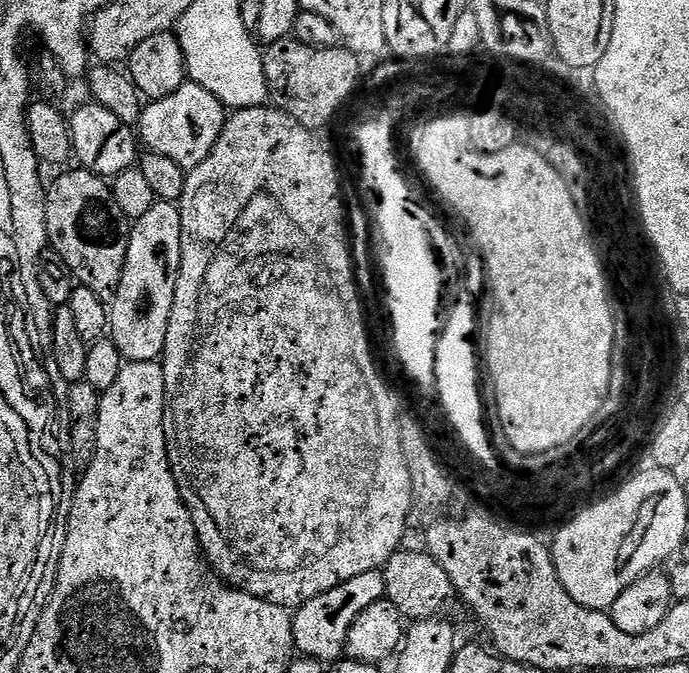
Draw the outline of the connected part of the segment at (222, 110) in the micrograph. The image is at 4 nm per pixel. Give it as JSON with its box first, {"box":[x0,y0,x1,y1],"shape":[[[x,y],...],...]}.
{"box":[138,82,226,170],"shape":[[[185,82],[178,90],[174,90],[174,94],[143,105],[143,112],[138,117],[138,123],[140,123],[138,136],[142,141],[143,147],[149,153],[168,158],[170,161],[176,163],[180,169],[191,170],[197,168],[212,153],[224,129],[225,119],[226,108],[221,104],[218,97],[215,97],[214,94],[196,83]]]}

